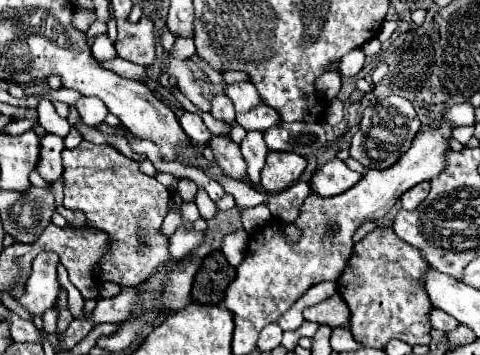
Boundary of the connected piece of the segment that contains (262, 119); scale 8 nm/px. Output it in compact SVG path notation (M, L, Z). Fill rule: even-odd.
M261 105L255 107L253 111L245 113L245 115L237 115L237 123L243 129L251 129L251 131L267 131L269 127L273 127L273 123L281 123L281 117L277 115L277 111L273 111L273 107L269 105Z

